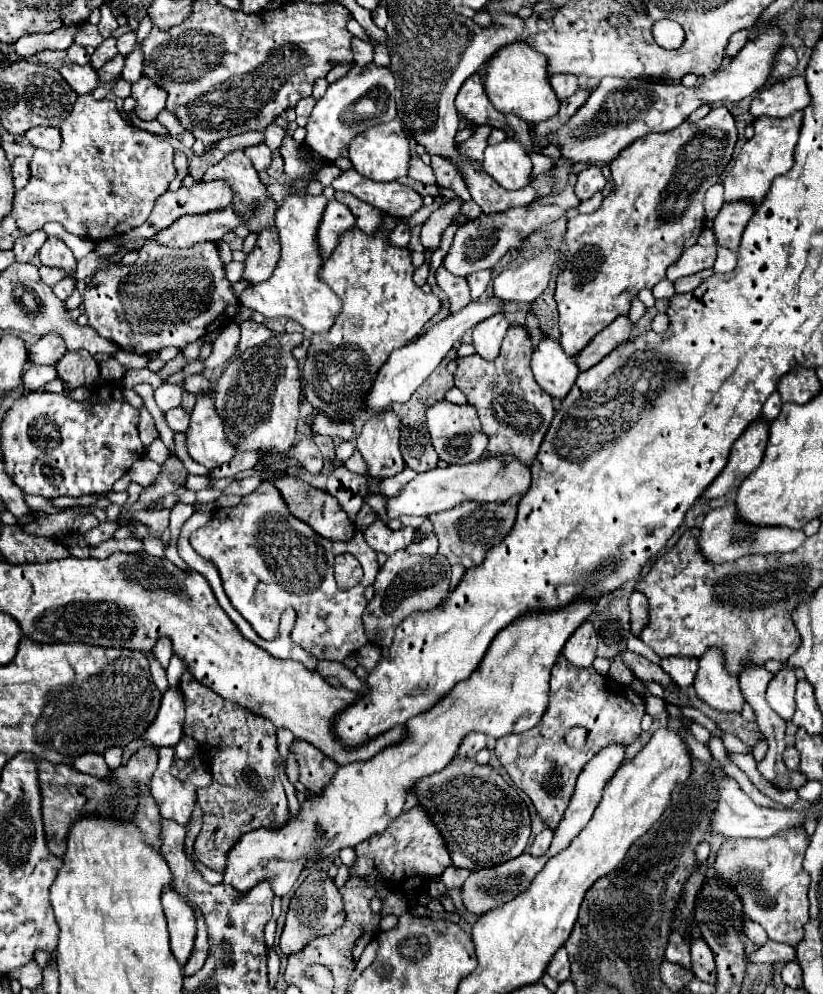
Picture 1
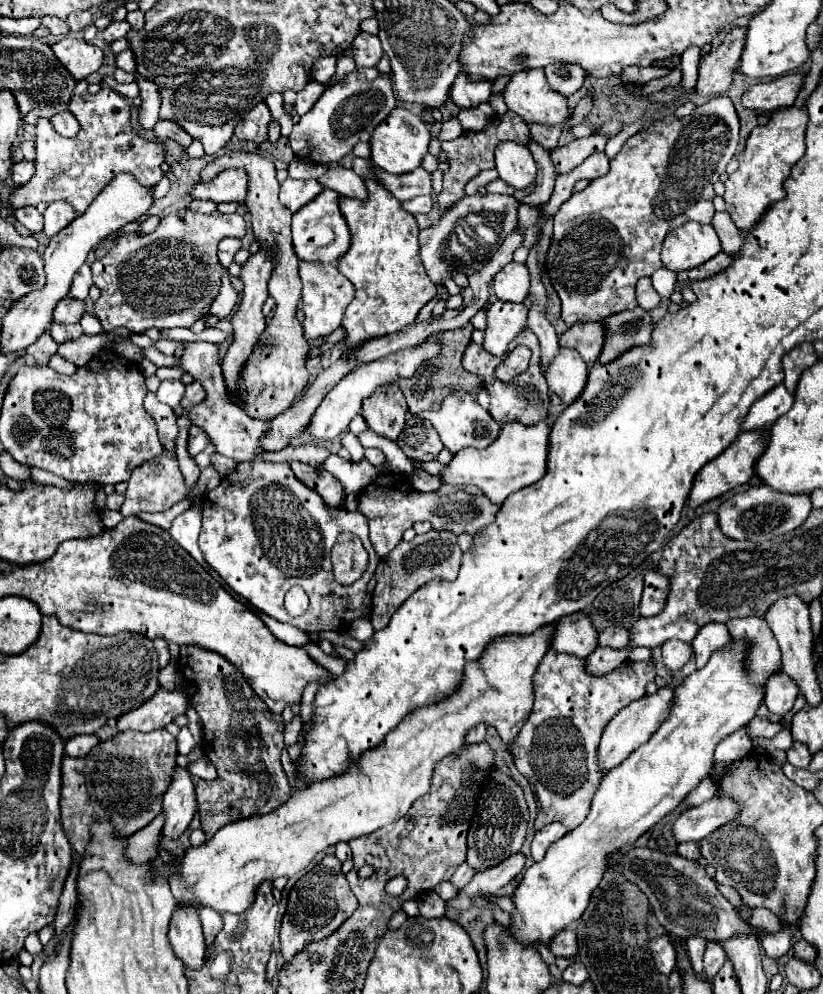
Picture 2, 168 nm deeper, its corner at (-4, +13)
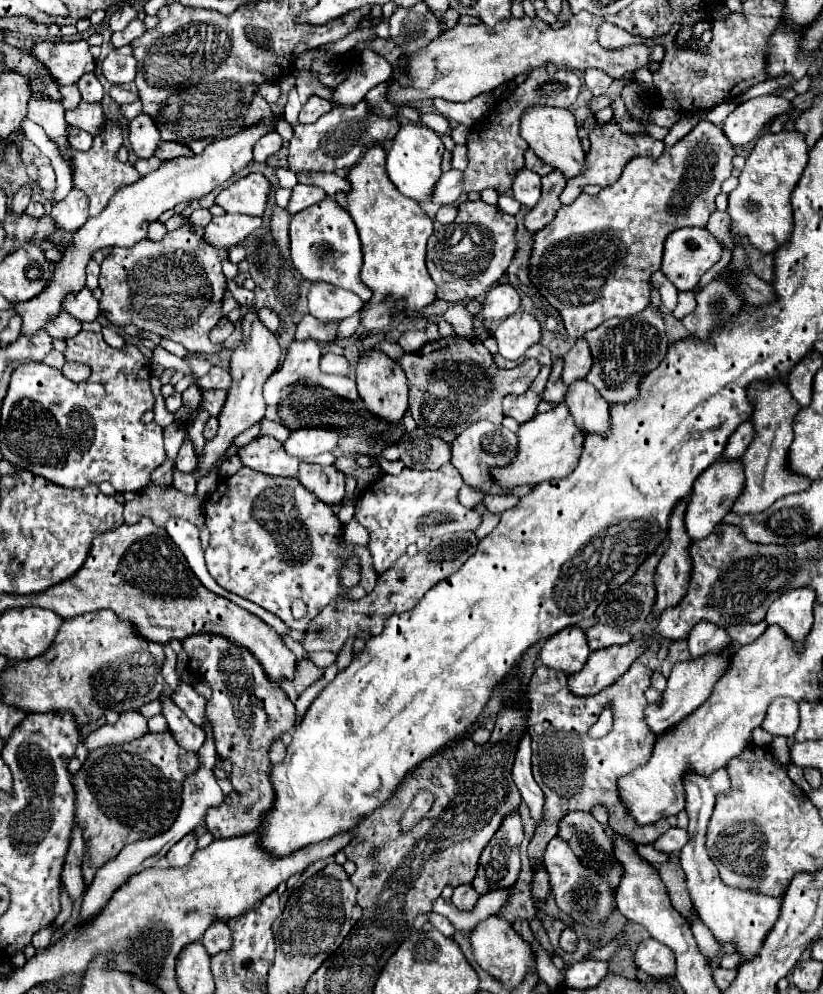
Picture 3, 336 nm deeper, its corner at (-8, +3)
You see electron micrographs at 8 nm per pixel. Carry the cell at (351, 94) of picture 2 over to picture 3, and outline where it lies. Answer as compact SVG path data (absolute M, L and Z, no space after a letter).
M367 100L355 106L333 106L315 124L295 124L293 138L289 140L289 170L299 172L335 172L341 168L351 168L371 146L383 146L387 140L395 138L399 130L397 118L385 118L373 112Z

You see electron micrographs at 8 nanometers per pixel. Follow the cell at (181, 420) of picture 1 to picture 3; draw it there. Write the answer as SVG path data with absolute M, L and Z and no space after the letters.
M205 390L201 394L201 410L209 412L209 416L217 416L225 402L225 390Z

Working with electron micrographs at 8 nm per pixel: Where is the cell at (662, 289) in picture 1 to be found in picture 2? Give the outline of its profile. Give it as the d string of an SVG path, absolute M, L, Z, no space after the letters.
M659 268L653 276L651 276L651 282L653 282L653 288L657 290L657 294L661 298L669 298L675 290L675 274L667 268Z

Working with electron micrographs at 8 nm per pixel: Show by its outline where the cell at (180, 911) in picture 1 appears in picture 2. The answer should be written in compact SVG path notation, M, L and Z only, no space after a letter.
M175 908L169 926L169 942L173 954L187 968L197 970L203 966L205 942L203 942L203 932L195 908Z

